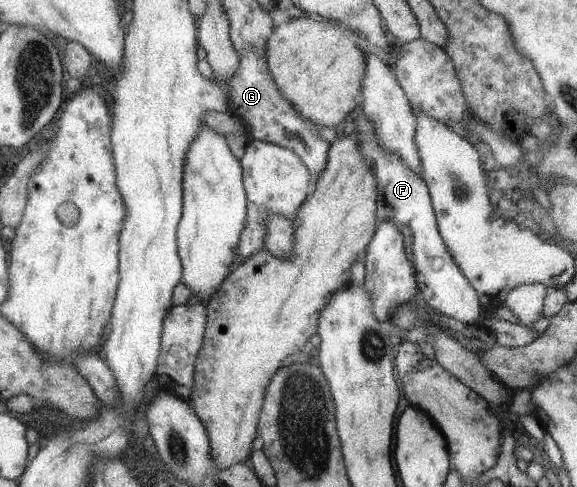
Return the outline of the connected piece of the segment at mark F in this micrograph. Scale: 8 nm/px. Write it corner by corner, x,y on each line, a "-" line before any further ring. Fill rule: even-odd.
361,114
356,116
354,121
357,148
363,156
364,164
372,171
373,182
382,200
382,206
388,208
386,221
406,225
412,230
414,236
412,264
417,289
422,294
424,302
435,312
459,319
462,324
471,326
484,320
486,316
482,309
483,299
466,280
440,236
426,183
399,156
379,143
376,124
372,120

